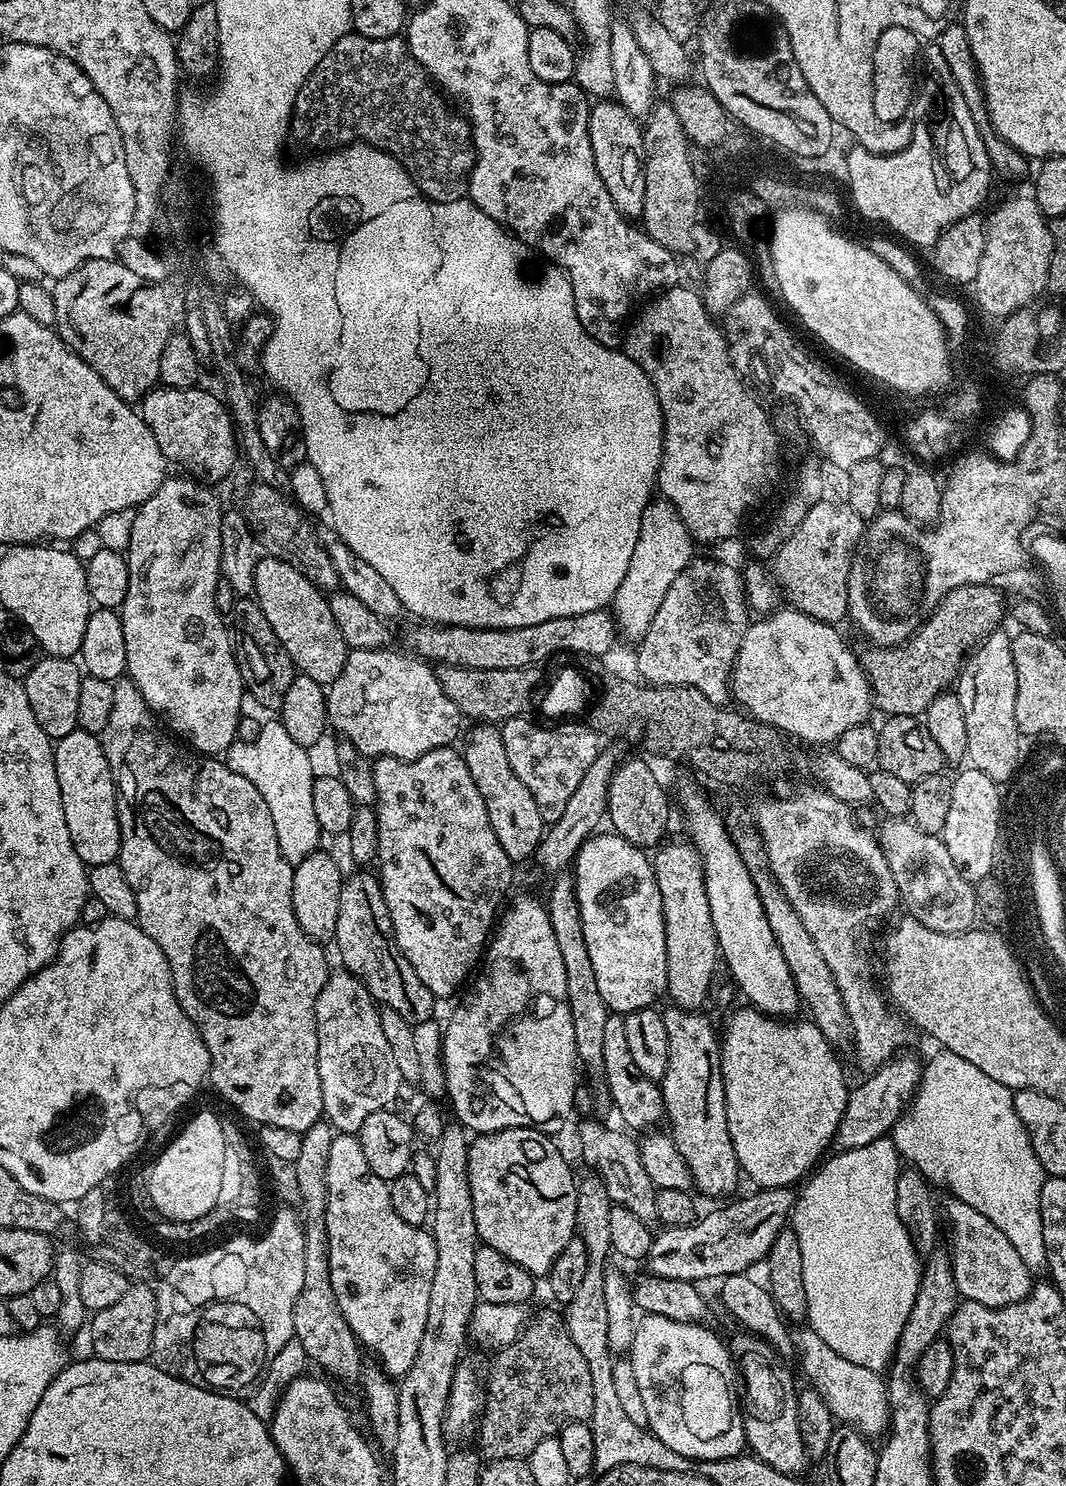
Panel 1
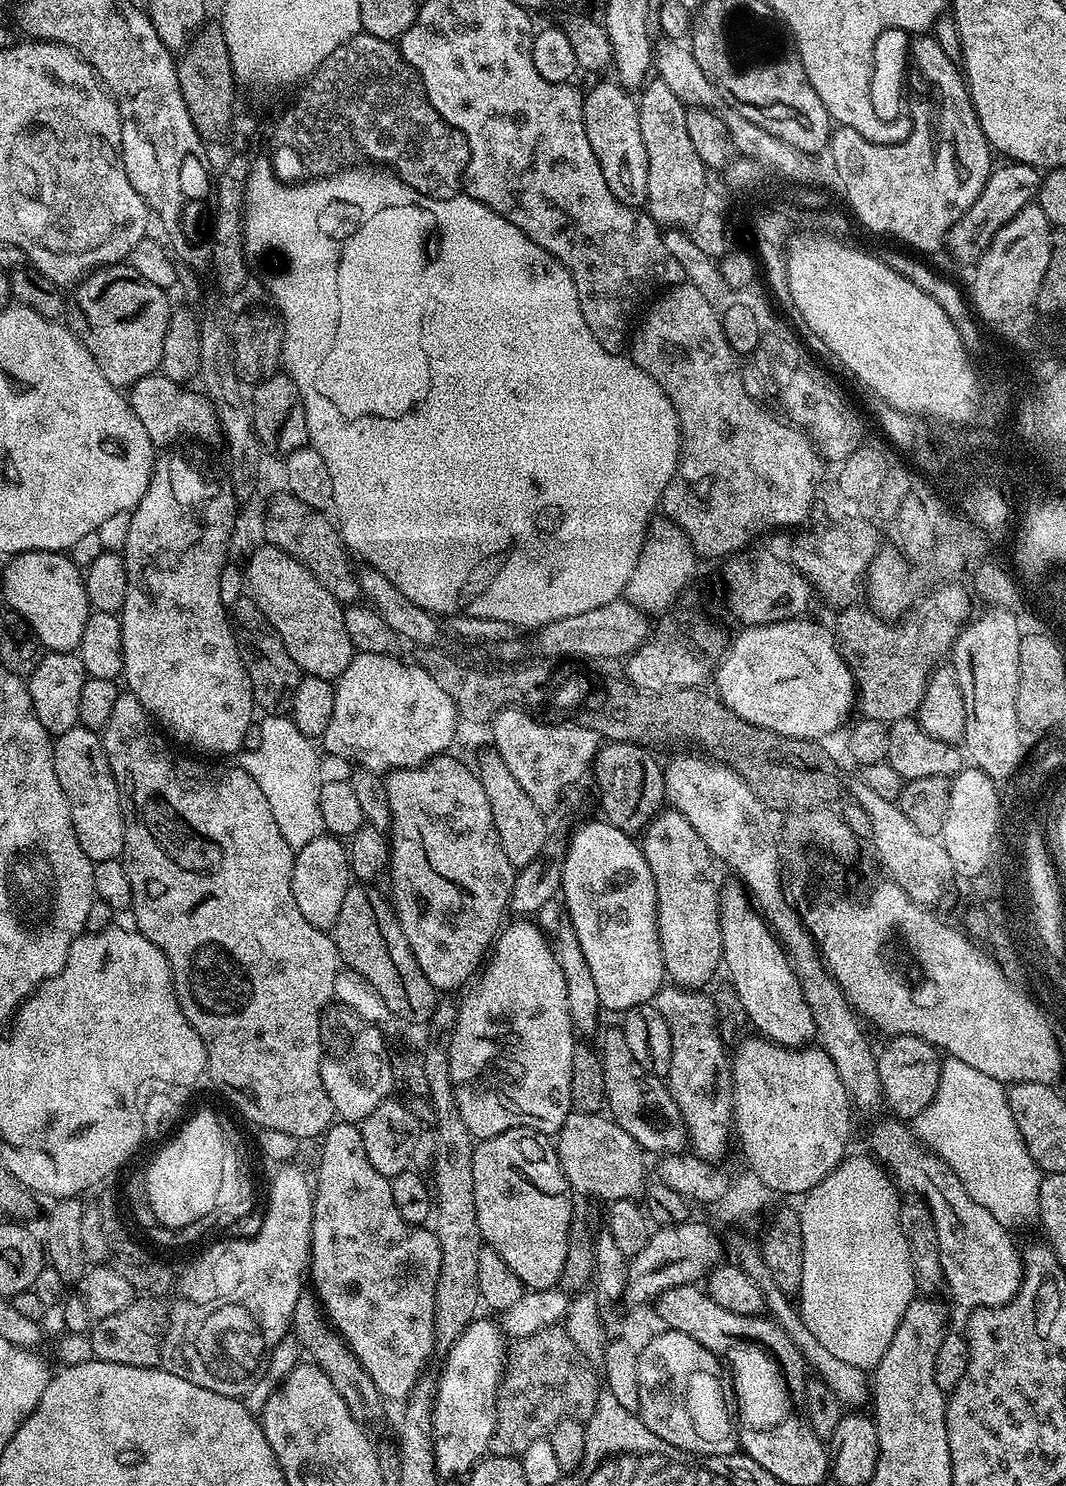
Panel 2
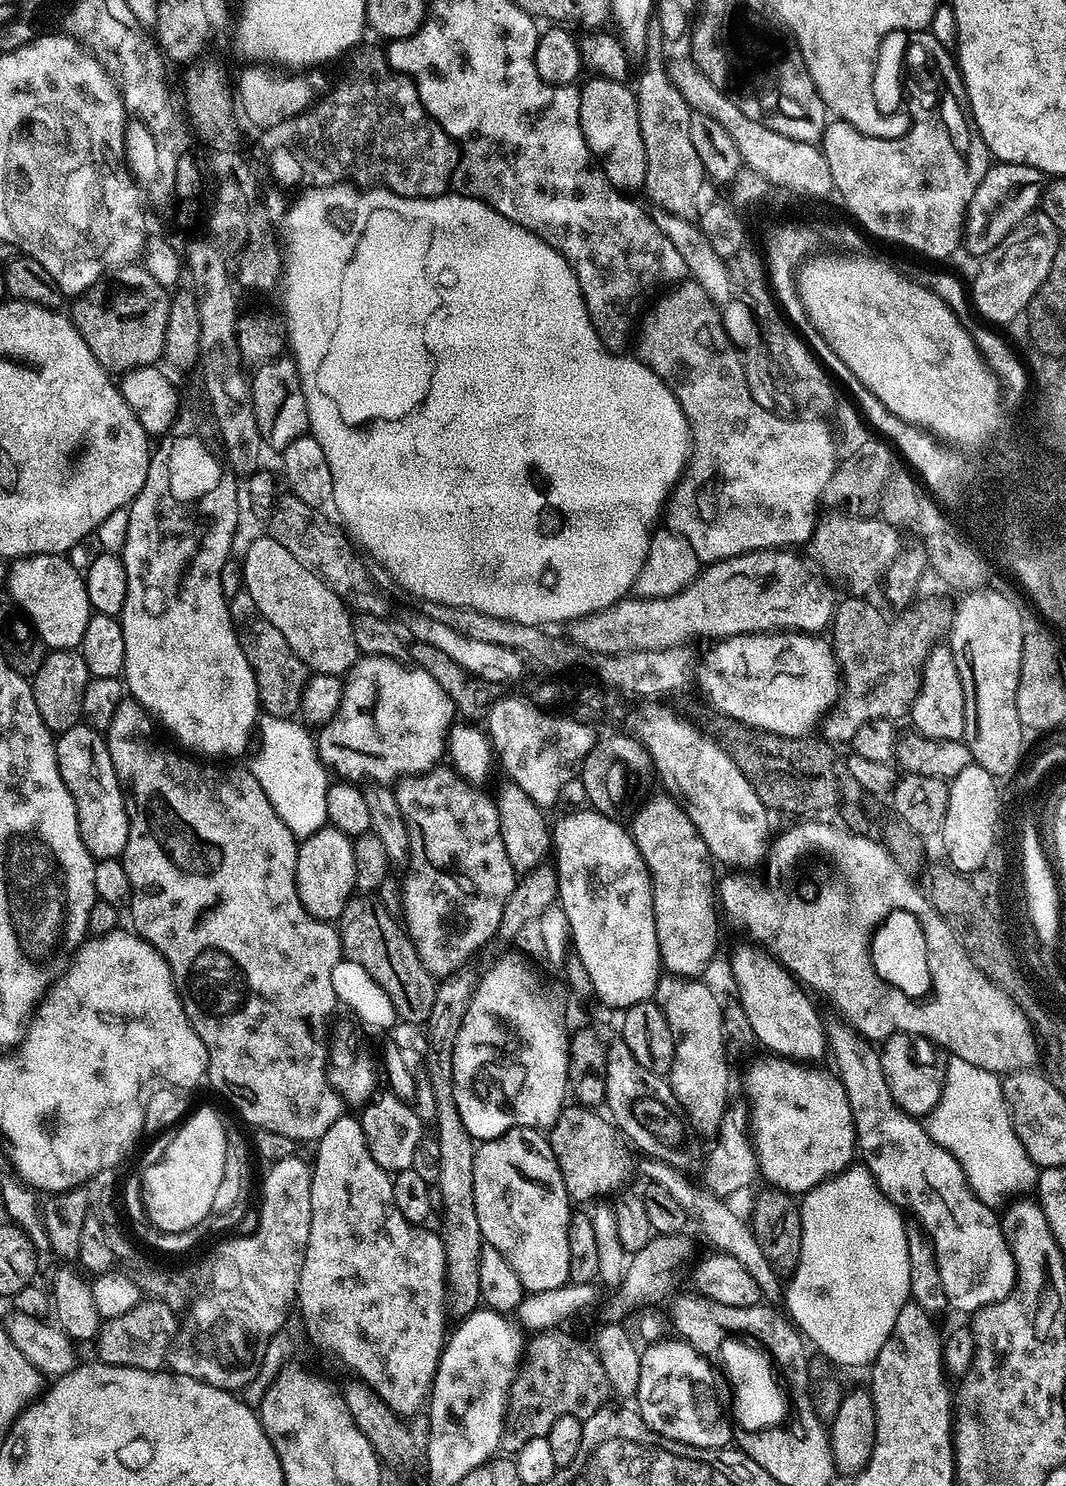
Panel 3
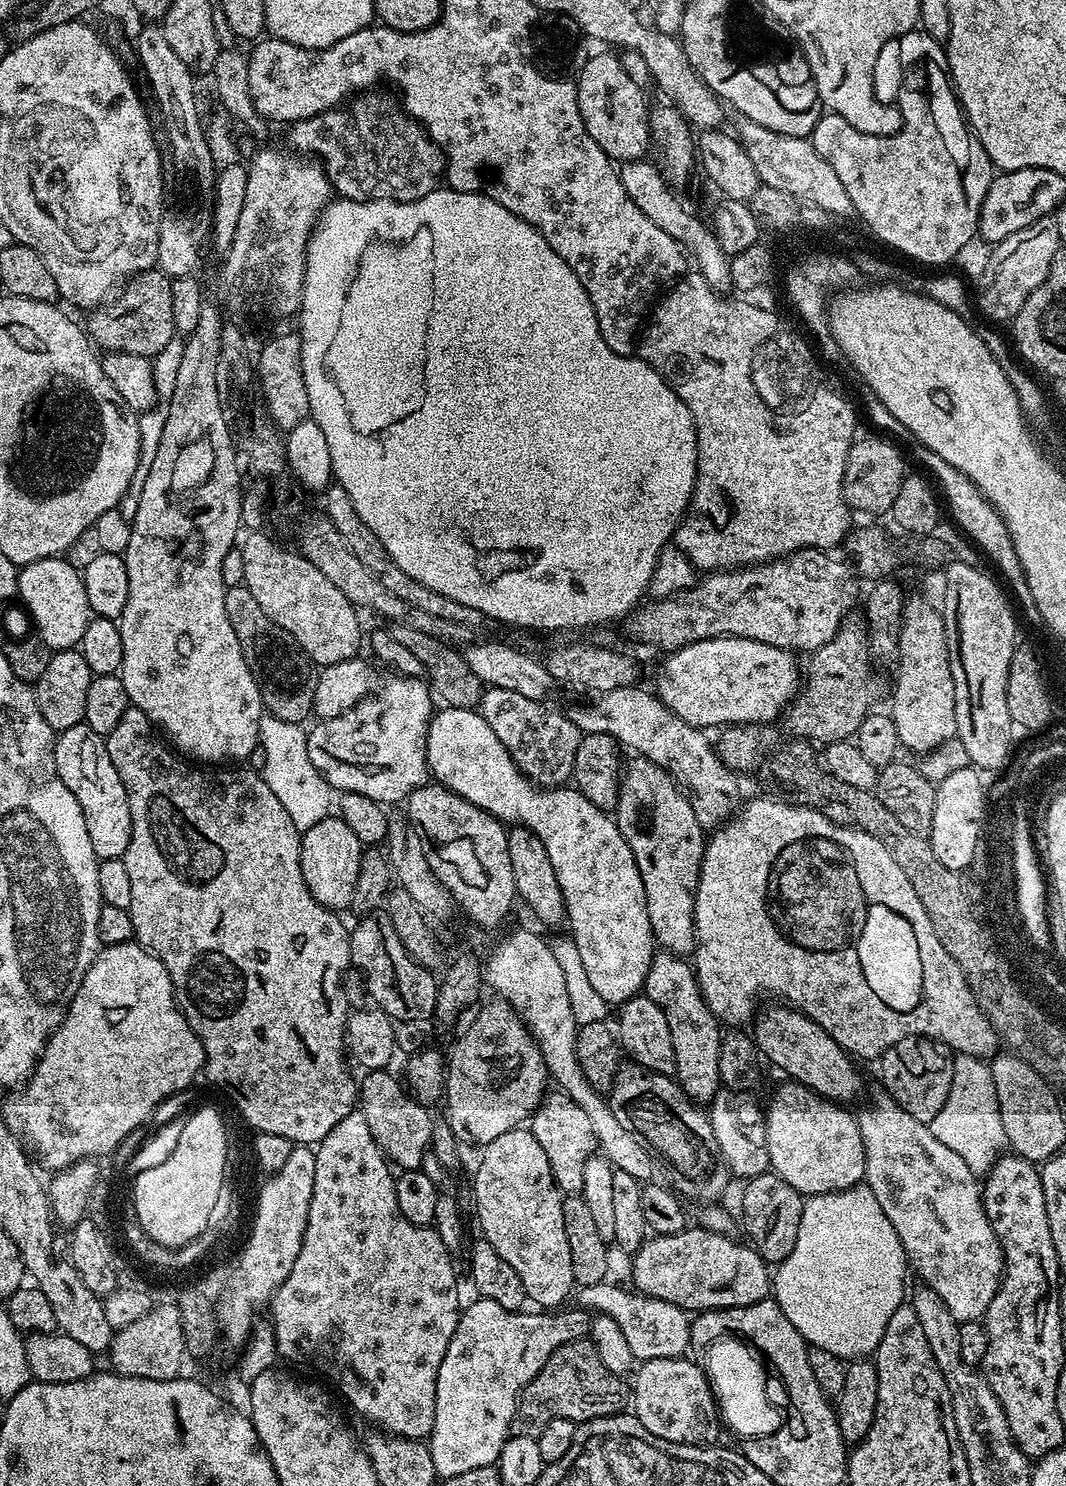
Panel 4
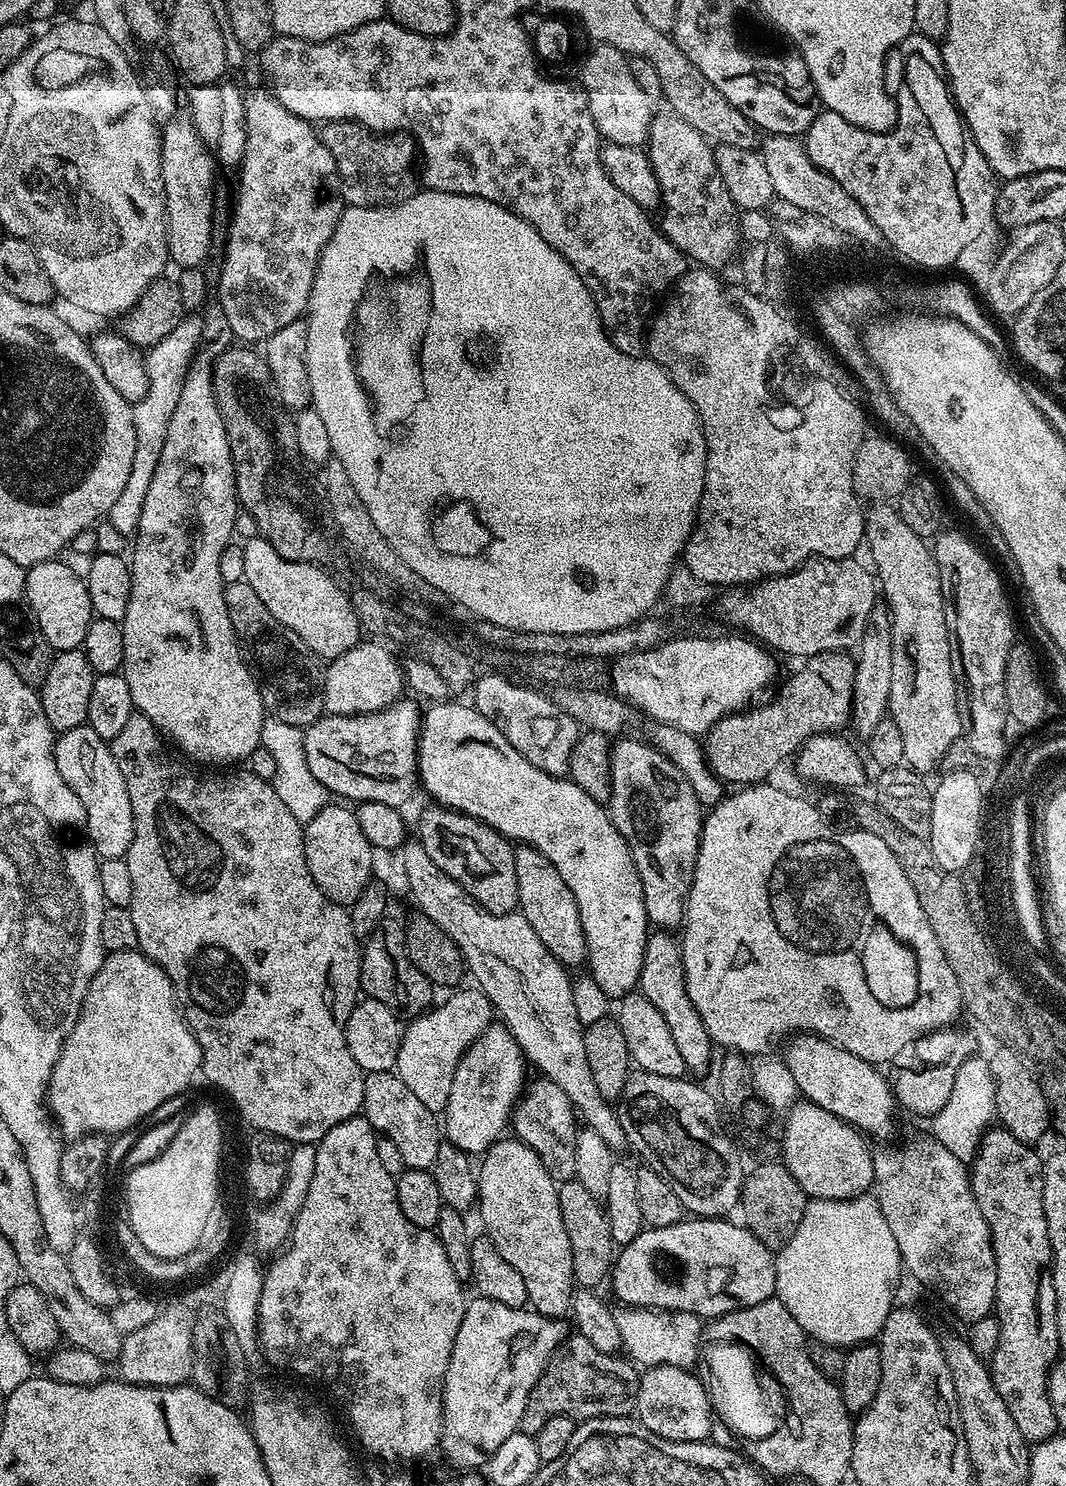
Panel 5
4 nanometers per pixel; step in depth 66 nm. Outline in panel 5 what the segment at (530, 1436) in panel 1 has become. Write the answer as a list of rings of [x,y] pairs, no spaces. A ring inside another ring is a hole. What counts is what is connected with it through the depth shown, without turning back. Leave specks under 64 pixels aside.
[[[579,1334],[569,1335],[553,1350],[537,1384],[530,1390],[529,1400],[522,1413],[519,1431],[536,1436],[546,1422],[555,1416],[569,1416],[583,1422],[599,1416],[626,1416],[636,1411],[635,1391],[624,1381],[629,1365],[619,1364],[615,1355],[597,1350]]]

